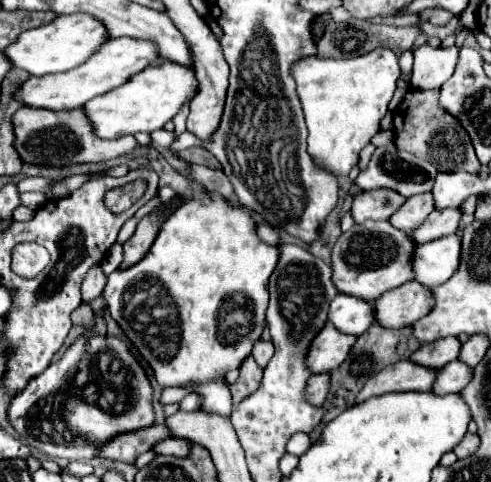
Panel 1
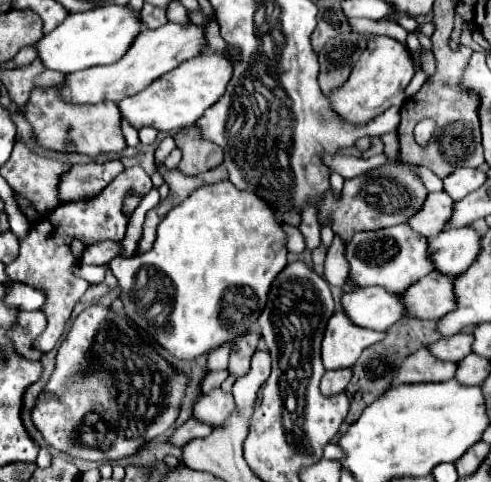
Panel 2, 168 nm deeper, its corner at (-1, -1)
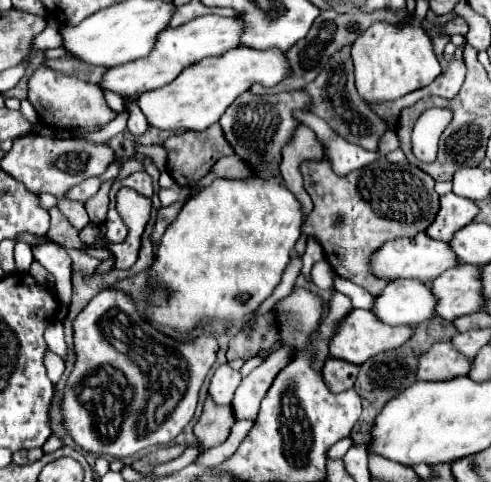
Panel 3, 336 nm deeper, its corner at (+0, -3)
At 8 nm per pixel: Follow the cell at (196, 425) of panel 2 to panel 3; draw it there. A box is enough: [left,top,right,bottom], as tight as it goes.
[194,398,234,450]

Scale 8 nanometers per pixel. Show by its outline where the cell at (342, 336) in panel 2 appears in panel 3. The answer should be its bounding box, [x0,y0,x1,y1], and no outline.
[328,310,412,364]

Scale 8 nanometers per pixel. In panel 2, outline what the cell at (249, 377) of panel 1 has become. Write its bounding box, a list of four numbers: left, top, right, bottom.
[229,334,261,376]

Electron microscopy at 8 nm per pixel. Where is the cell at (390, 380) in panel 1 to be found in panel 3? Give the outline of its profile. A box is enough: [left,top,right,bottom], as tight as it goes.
[418,342,470,380]

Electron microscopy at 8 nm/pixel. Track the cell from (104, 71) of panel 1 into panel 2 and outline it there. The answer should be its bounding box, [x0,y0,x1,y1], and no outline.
[61,22,207,104]

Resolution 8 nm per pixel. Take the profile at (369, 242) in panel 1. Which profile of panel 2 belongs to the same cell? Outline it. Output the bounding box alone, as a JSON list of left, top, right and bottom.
[345,224,435,292]

